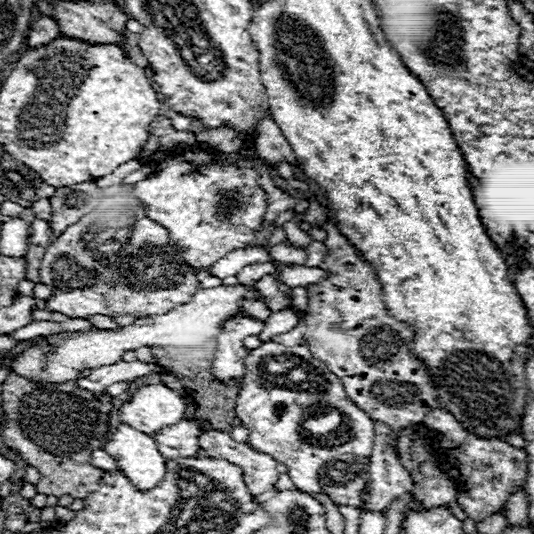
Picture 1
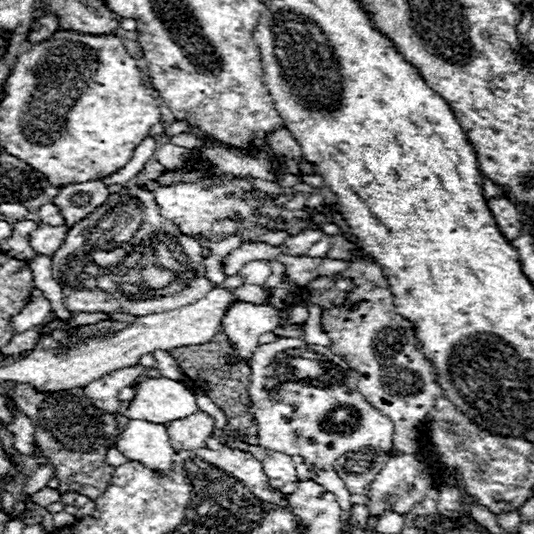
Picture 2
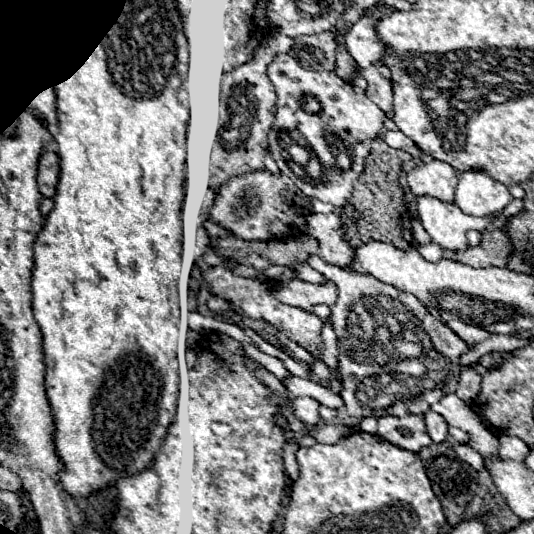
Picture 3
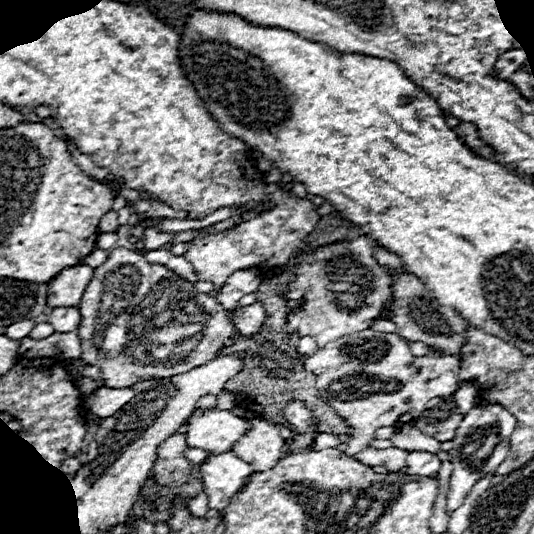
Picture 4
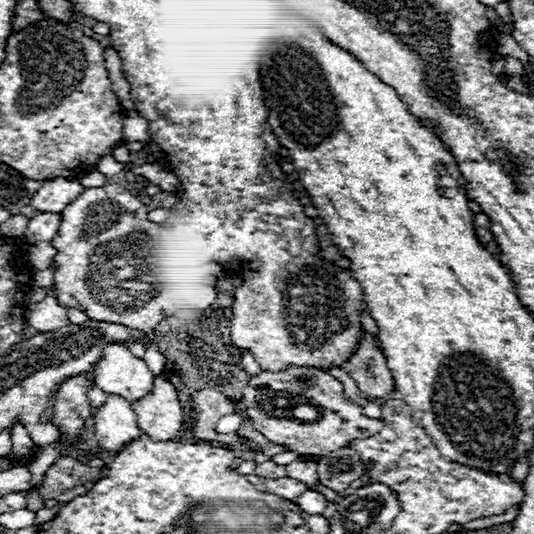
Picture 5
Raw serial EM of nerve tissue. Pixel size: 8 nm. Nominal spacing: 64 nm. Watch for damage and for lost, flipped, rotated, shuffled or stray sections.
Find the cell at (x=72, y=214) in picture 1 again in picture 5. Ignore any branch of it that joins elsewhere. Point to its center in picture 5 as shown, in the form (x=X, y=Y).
(x=53, y=197)

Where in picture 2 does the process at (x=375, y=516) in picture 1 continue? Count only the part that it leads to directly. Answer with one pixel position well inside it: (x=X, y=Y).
(x=390, y=523)

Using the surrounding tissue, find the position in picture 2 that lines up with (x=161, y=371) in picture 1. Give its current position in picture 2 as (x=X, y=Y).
(x=173, y=370)

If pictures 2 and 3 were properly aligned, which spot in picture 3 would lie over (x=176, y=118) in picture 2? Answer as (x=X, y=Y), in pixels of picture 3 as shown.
(x=279, y=442)

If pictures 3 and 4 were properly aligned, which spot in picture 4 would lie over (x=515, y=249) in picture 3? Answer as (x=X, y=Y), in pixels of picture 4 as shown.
(x=163, y=484)

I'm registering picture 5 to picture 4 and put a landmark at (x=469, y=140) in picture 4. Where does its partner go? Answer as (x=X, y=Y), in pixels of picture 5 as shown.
(x=482, y=229)

